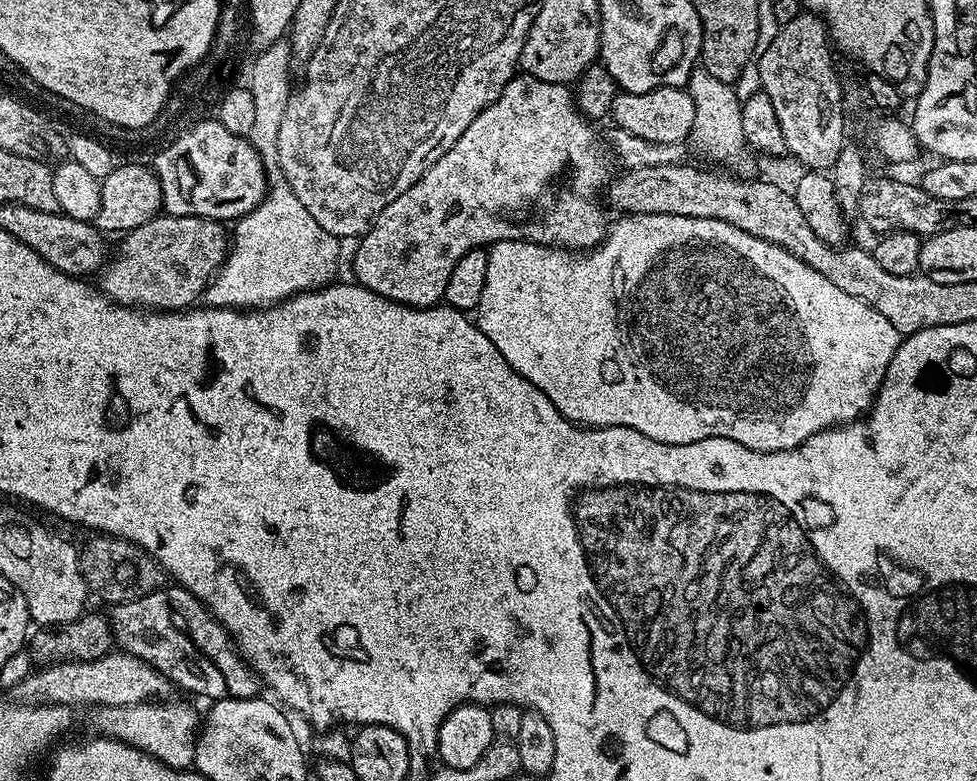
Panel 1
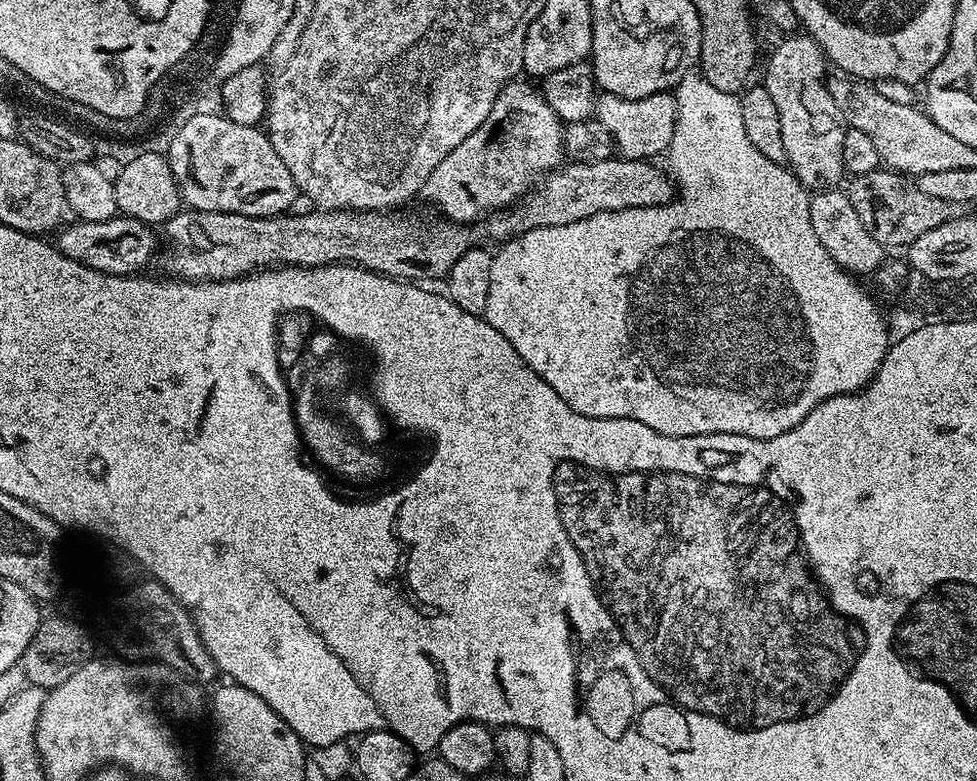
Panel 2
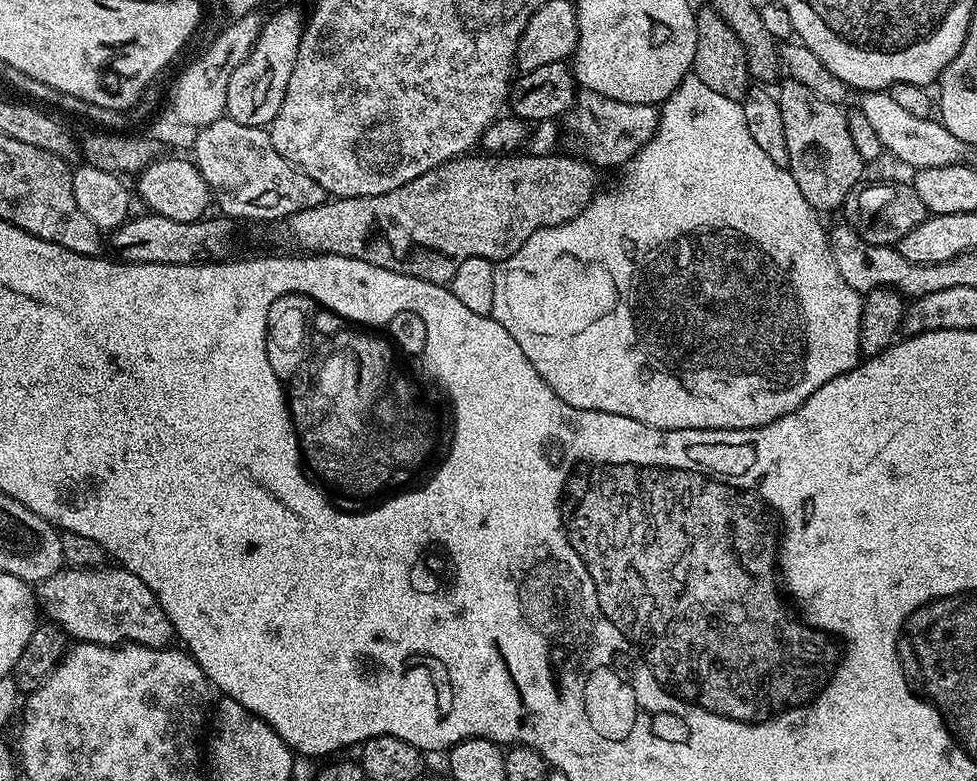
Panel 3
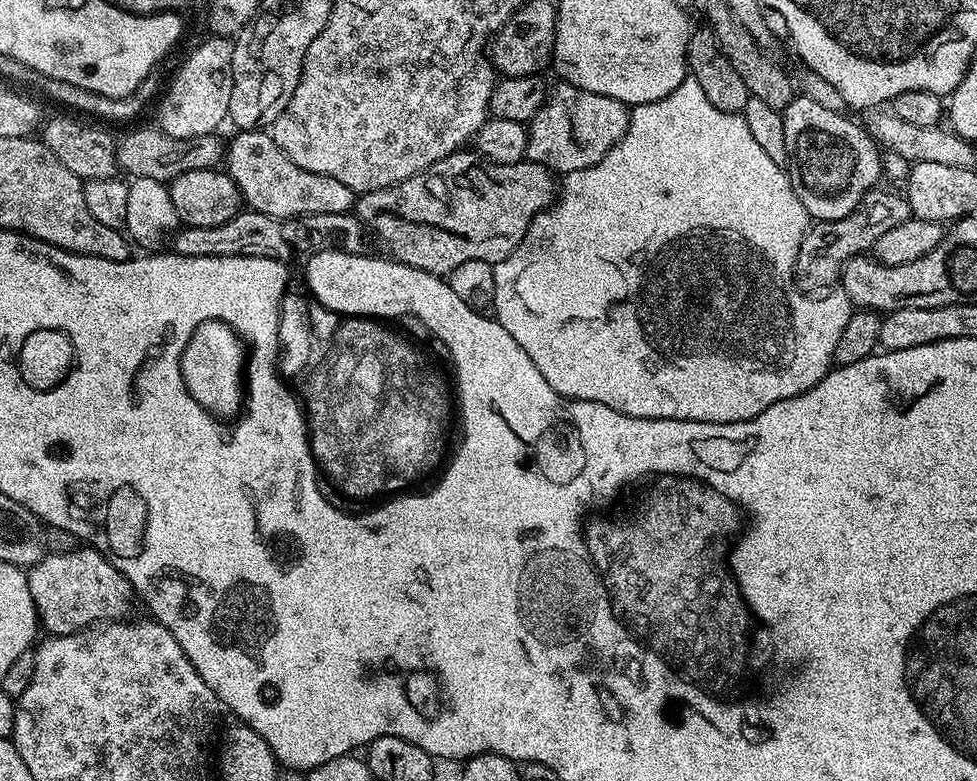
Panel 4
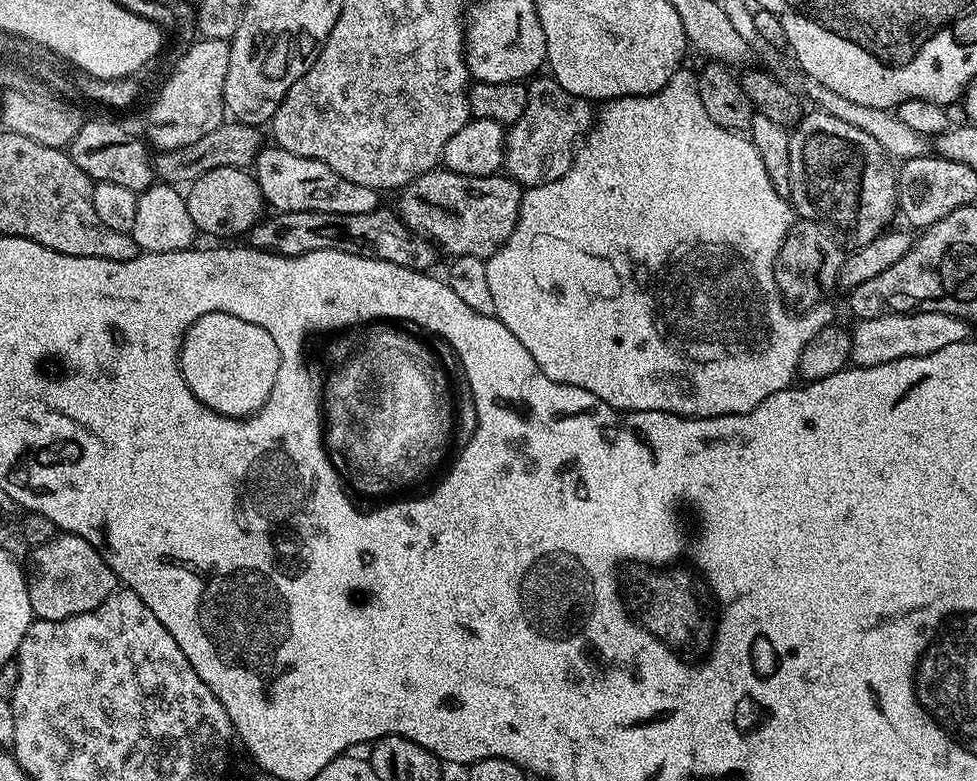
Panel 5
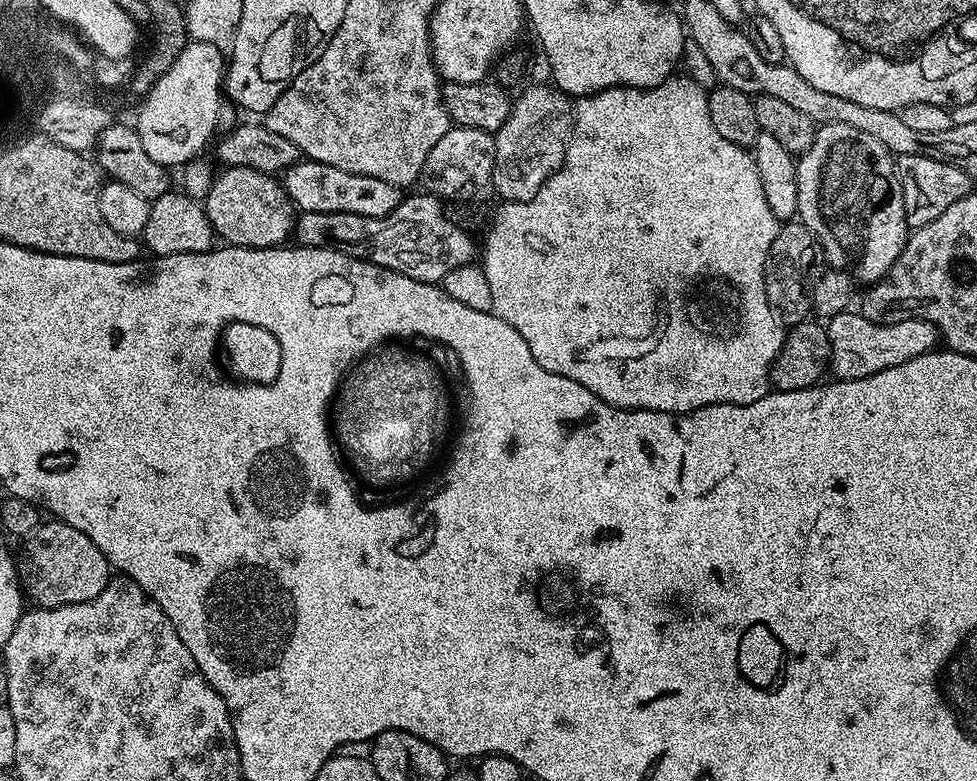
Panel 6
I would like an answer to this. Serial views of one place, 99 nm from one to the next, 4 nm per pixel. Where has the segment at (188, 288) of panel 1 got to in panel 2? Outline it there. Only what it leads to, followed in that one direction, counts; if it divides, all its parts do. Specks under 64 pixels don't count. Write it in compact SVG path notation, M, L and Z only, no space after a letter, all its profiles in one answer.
M181 210L162 226L162 256L164 252L164 268L168 271L165 273L177 280L237 280L240 276L267 269L269 266L320 268L323 264L350 264L405 282L443 281L454 262L458 262L458 258L462 258L468 248L481 243L476 226L457 224L447 218L423 220L420 216L407 216L400 212L404 210L308 211L312 212L304 212L301 216L247 216L229 212Z

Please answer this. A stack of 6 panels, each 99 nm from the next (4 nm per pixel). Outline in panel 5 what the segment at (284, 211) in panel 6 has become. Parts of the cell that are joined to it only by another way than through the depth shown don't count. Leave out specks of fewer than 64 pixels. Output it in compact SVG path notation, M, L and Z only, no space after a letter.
M230 166L210 170L210 174L202 174L202 178L193 180L187 189L186 199L197 233L204 235L205 232L208 236L224 236L229 232L232 236L243 237L255 224L260 223L266 209L266 201L255 175L251 171Z

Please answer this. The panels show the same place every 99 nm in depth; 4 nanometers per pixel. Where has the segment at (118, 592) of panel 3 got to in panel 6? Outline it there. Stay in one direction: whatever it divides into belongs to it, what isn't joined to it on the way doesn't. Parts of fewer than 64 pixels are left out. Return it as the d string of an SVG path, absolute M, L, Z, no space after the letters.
M57 519L51 523L41 523L23 541L24 553L18 556L18 579L23 595L27 599L29 596L37 608L70 606L98 598L110 579L110 565L102 550L98 550L82 530L74 530L74 526Z

